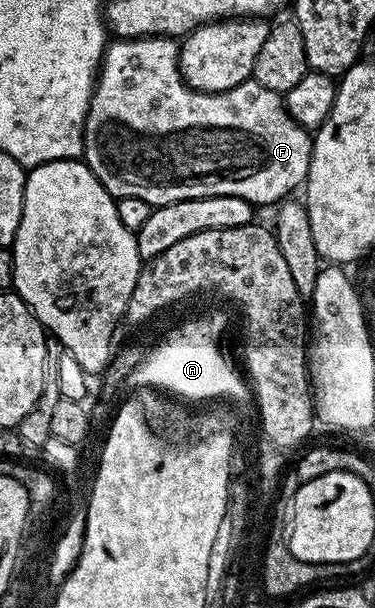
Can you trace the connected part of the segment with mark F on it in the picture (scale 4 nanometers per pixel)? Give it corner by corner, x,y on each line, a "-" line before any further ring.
135,37
133,39
114,39
106,46
102,54
102,64
96,74
94,93
90,97
90,106
86,116
86,133
82,136
82,148
86,165
100,179
100,183
117,199
136,195
136,199
144,199
152,207
171,205
177,201
188,199
204,199
205,197
223,197
232,195
250,202
255,207
261,205
277,206
283,199
289,198
294,188
305,182
310,170
310,156
314,150
311,134
300,123
292,119
286,110
283,94
268,91
259,81
249,80
232,87
223,93
198,93
191,89
182,79
178,69
178,51
180,45
172,37

